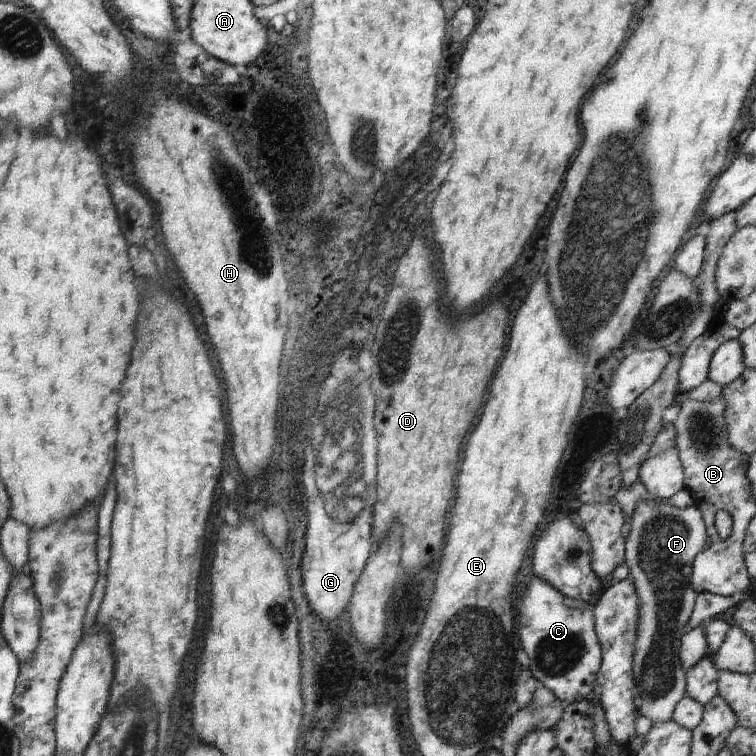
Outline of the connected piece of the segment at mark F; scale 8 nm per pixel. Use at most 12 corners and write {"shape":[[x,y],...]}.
{"shape":[[636,504],[625,539],[640,600],[639,716],[672,720],[680,648],[708,548],[696,504]]}

